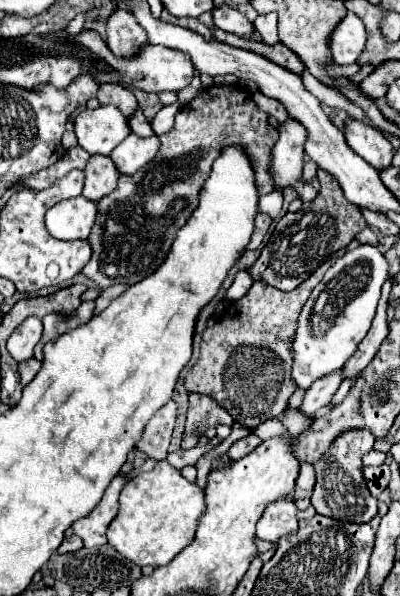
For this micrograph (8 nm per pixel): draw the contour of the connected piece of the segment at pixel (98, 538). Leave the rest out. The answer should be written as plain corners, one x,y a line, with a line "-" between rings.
115,476
113,482
109,484
109,488
105,490
101,502
85,518
81,518
73,524
73,532
83,540
83,548
95,548
95,546
107,544
105,530
107,530
109,522
117,516
119,492
125,486
125,482
127,482
127,478

